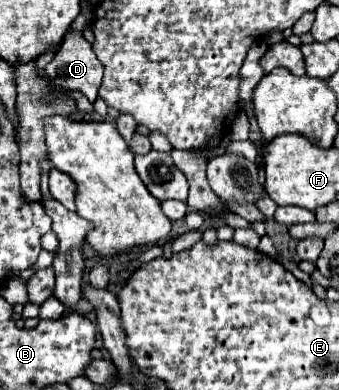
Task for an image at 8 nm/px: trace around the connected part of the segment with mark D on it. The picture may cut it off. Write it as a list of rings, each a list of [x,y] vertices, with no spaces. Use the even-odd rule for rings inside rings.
[[[67,32],[43,74],[59,88],[81,92],[89,102],[95,102],[103,78],[103,64],[81,32]]]

